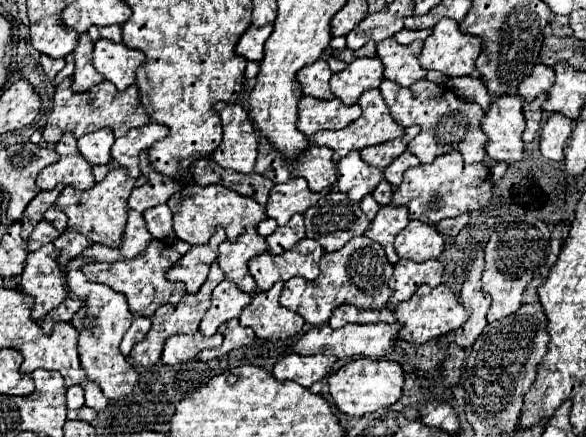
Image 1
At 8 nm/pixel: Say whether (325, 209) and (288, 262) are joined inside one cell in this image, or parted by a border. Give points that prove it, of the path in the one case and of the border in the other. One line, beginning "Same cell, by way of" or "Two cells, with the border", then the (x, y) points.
Two cells, with the border (305, 237), (317, 240), (322, 245), (322, 248), (325, 250), (325, 253)

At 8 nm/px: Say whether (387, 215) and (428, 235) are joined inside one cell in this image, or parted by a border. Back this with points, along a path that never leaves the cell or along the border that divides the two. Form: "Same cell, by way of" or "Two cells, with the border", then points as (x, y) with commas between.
Two cells, with the border (401, 259), (394, 248), (394, 240), (408, 226), (411, 219)

